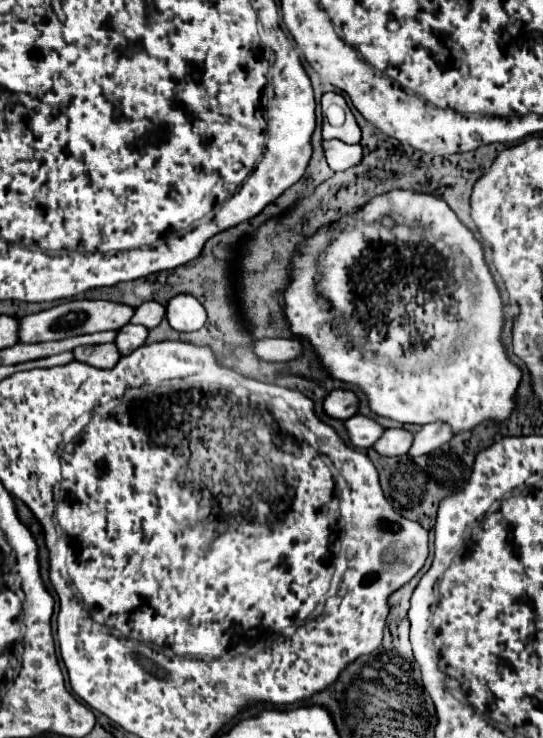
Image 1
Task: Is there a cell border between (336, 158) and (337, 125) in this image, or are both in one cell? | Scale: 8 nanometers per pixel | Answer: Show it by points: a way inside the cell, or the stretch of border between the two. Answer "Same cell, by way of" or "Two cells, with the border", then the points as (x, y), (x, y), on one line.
Two cells, with the border (323, 140), (337, 139), (342, 140), (344, 143), (347, 144), (359, 143)

